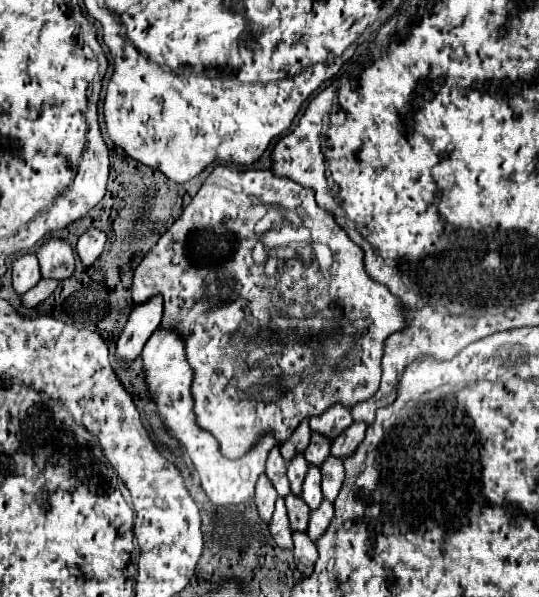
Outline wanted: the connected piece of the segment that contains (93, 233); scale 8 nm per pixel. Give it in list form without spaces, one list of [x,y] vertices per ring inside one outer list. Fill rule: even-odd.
[[[88,229],[78,239],[78,255],[86,267],[98,259],[98,255],[104,249],[104,243],[106,243],[106,233],[102,229]]]

